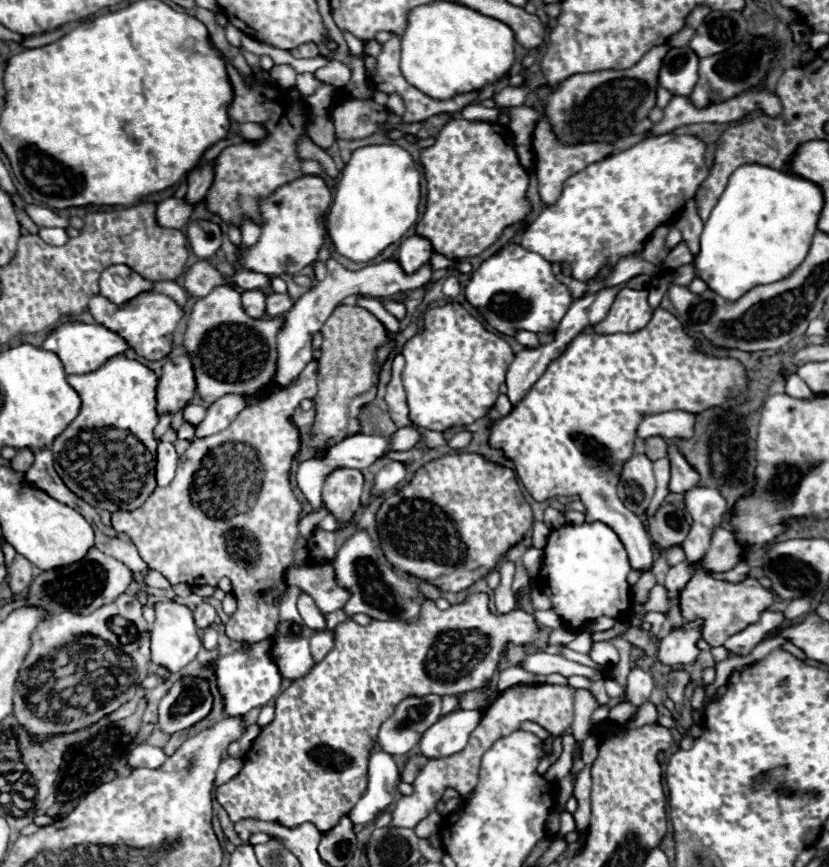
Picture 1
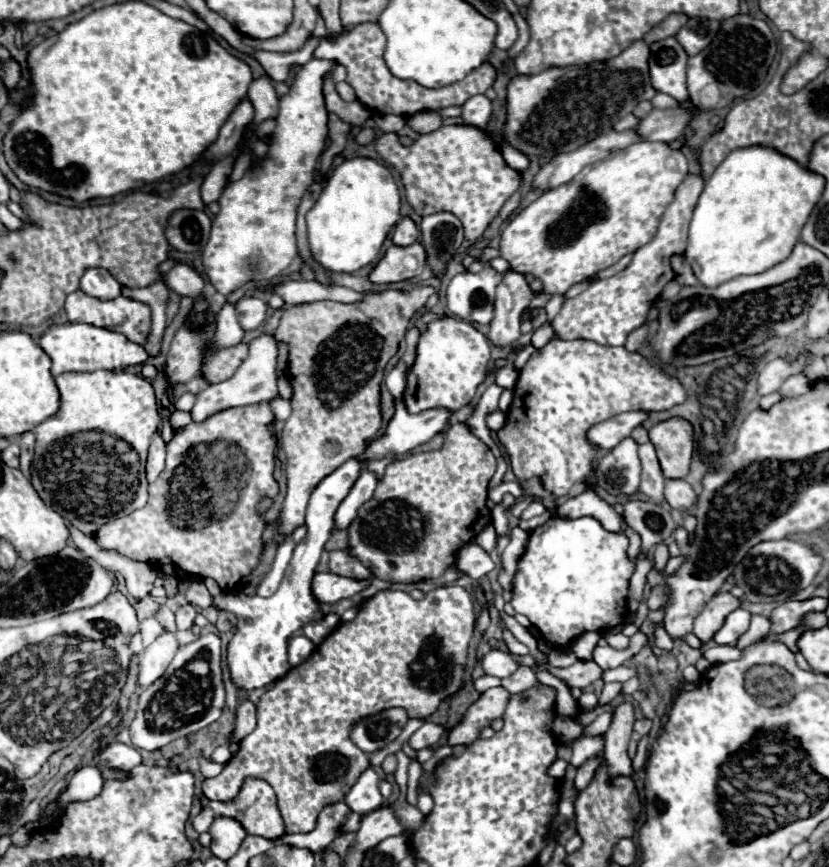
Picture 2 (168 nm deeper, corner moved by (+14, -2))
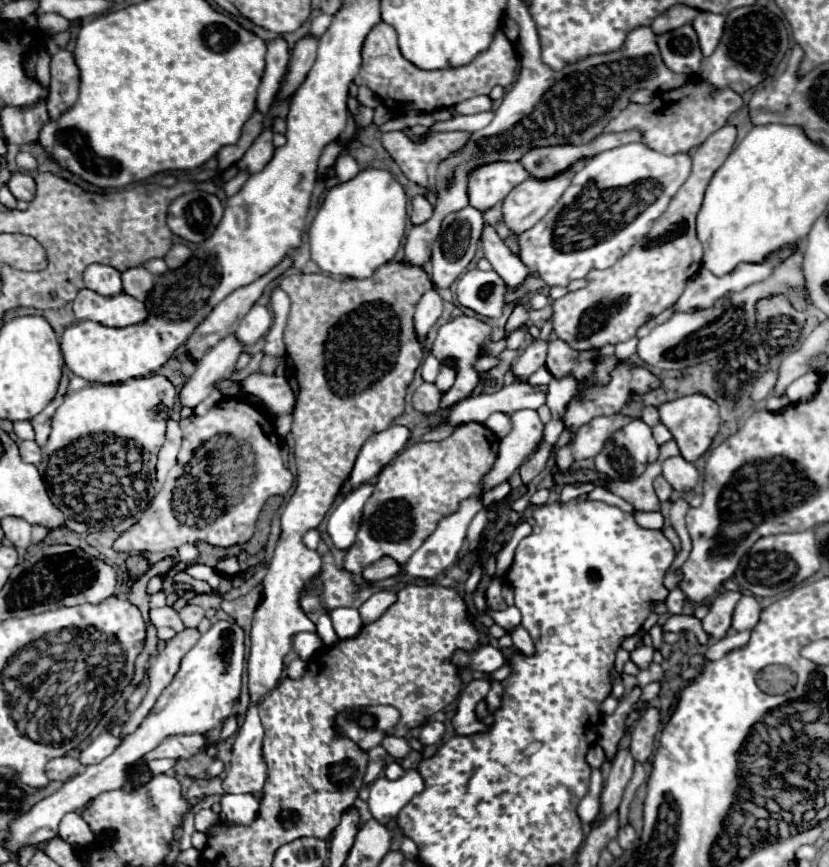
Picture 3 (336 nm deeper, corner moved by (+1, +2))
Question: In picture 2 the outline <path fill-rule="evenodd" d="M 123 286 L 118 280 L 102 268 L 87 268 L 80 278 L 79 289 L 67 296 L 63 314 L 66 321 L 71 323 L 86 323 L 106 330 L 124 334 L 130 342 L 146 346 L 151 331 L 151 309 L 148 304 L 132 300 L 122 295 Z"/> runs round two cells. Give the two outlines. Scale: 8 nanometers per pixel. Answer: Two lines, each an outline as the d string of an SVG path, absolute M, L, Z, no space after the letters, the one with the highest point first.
M87 268L80 278L79 289L88 296L98 298L98 300L114 300L122 295L123 286L118 280L102 268Z
M78 289L77 292L72 292L72 294L67 296L63 314L68 314L68 317L65 317L66 321L71 323L86 323L124 334L130 342L139 344L142 347L146 346L146 341L151 331L150 306L144 302L127 298L124 295L114 298L114 300L102 301L93 296L88 296L88 294Z

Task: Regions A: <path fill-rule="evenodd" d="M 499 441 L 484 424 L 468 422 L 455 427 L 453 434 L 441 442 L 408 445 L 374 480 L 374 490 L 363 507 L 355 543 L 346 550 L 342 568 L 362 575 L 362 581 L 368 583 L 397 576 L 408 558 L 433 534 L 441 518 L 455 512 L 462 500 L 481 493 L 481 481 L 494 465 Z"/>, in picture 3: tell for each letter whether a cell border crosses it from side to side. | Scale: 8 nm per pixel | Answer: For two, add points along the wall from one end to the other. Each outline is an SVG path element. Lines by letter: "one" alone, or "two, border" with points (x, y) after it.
A: two, border (401, 567), (392, 557), (384, 556), (368, 565), (361, 572), (362, 574)

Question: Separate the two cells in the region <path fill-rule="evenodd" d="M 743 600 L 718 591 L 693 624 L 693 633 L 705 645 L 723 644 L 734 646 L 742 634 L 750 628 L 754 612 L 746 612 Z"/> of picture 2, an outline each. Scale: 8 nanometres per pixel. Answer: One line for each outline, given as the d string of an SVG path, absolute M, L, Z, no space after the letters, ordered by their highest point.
M718 591L696 617L693 633L705 645L712 643L714 634L722 628L726 617L742 607L742 602L742 599L730 594L730 592Z
M742 606L726 617L722 628L714 634L712 644L736 645L740 636L750 628L751 619L754 615L752 611L746 612L745 608Z

